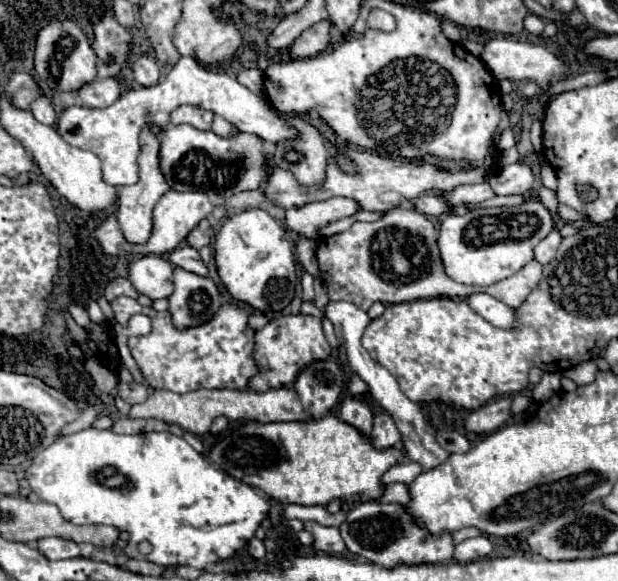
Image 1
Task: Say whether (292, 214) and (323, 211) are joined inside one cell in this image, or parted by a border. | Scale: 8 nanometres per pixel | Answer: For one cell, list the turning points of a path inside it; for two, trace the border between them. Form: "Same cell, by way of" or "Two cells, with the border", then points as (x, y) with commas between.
Same cell, by way of (313, 213)

